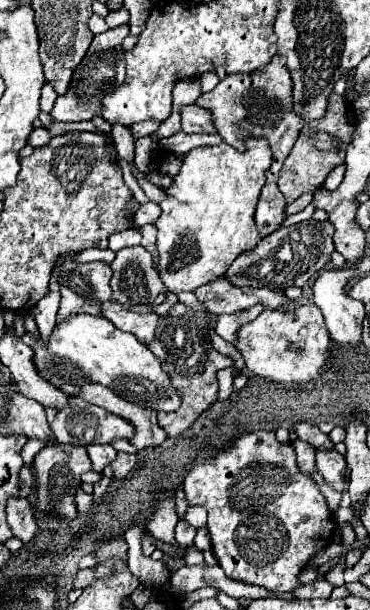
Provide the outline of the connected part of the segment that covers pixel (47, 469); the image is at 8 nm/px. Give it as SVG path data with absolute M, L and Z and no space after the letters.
M51 443L35 455L35 477L37 477L37 509L55 517L73 519L77 515L75 487L81 485L81 473L91 469L91 461L85 447Z

